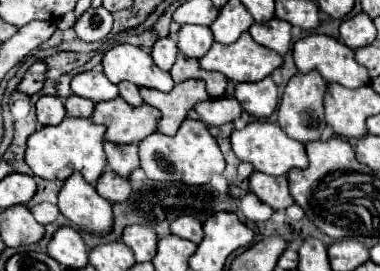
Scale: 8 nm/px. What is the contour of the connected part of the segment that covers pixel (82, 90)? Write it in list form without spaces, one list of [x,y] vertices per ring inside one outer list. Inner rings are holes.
[[[88,70],[74,76],[72,92],[92,102],[104,102],[104,100],[114,100],[118,96],[118,86],[112,84],[104,72]]]

